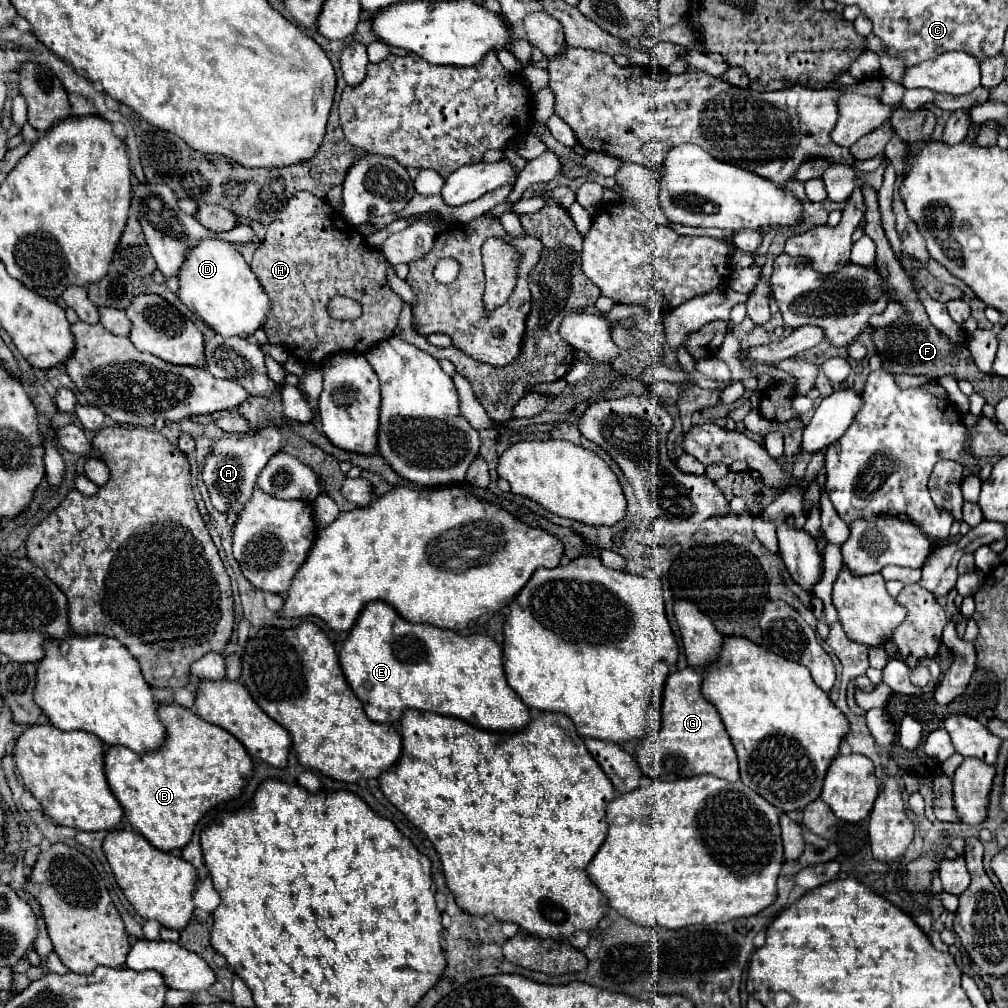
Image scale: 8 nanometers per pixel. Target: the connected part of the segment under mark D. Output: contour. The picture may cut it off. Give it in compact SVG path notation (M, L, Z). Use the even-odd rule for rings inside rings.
M204 238L198 246L186 252L182 270L178 270L178 298L186 308L198 314L204 324L214 328L224 338L244 338L254 334L256 328L264 324L270 310L270 300L244 256L234 248L234 244L216 238Z

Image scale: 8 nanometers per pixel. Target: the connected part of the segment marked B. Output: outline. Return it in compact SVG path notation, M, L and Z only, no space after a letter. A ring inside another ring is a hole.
M158 704L158 718L166 726L164 744L158 750L136 754L124 746L108 746L104 750L104 772L110 790L118 798L124 808L124 816L152 846L164 852L172 852L176 848L184 848L198 820L208 812L212 806L236 798L246 780L252 776L252 758L248 756L246 748L226 730L198 718L194 712L176 706L176 704Z

